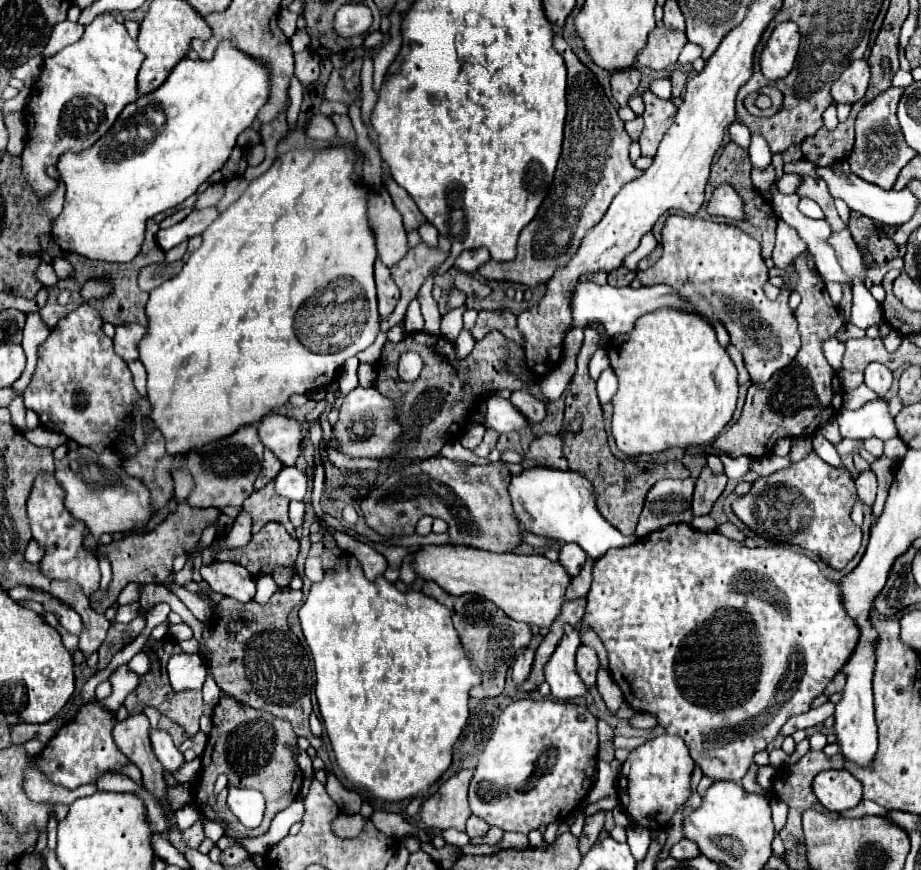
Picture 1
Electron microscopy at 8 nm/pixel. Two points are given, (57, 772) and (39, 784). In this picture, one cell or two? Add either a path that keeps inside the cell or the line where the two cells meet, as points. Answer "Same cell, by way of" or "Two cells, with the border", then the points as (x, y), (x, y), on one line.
Two cells, with the border (32, 762), (52, 782), (55, 782), (57, 785), (60, 786), (65, 786), (67, 789), (75, 790), (76, 788), (79, 788), (81, 785), (95, 783)

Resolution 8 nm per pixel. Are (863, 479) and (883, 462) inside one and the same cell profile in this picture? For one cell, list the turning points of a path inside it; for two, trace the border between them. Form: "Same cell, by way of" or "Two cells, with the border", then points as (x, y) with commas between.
Two cells, with the border (871, 471), (876, 475), (877, 478), (877, 496), (874, 505), (871, 508)

